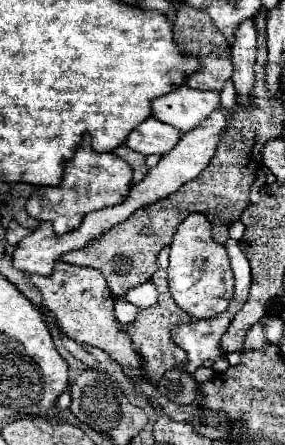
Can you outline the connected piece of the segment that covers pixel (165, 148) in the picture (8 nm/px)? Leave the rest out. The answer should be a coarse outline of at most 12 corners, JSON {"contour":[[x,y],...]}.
{"contour":[[154,116],[134,128],[126,146],[166,154],[180,132]]}

